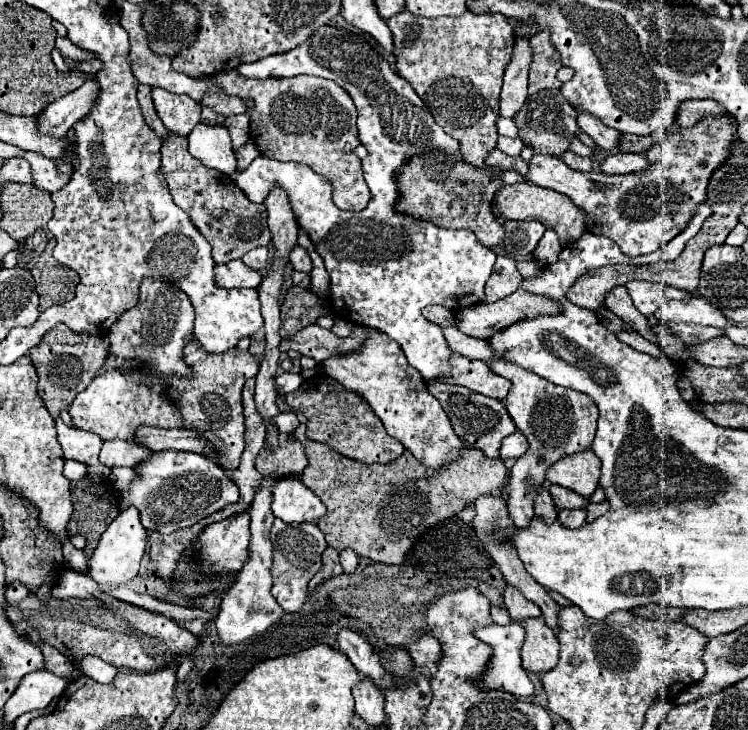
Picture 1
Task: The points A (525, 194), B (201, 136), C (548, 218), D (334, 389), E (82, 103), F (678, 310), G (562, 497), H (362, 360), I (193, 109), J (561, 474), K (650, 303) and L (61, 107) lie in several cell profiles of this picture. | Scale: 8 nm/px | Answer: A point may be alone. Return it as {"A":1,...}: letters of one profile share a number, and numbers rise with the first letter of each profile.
{"A":1,"B":2,"C":1,"D":3,"E":4,"F":5,"G":6,"H":7,"I":8,"J":9,"K":10,"L":4}

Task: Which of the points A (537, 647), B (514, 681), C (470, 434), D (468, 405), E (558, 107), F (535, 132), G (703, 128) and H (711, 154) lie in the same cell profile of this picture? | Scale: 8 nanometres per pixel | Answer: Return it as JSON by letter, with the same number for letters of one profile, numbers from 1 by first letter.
{"A":1,"B":2,"C":3,"D":3,"E":4,"F":4,"G":5,"H":5}

